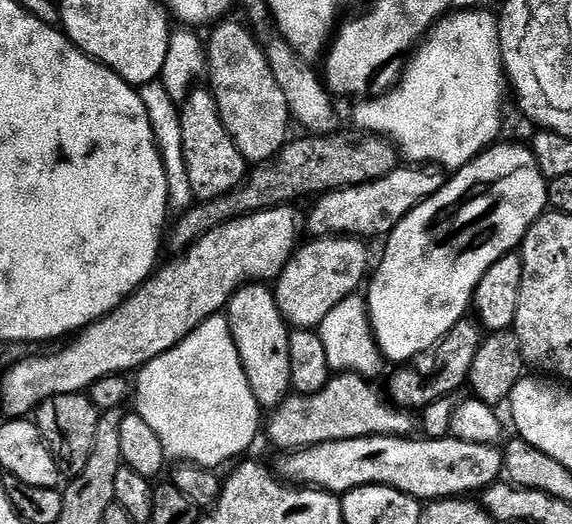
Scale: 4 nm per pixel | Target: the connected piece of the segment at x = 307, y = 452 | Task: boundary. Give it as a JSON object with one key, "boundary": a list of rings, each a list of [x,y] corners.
{"boundary":[[[371,435],[346,441],[323,443],[313,447],[301,447],[299,451],[285,454],[276,463],[279,478],[292,485],[319,489],[329,493],[347,493],[356,487],[393,487],[421,501],[435,501],[464,497],[468,491],[483,492],[501,478],[504,469],[504,453],[499,446],[490,443],[475,443],[461,439],[425,439],[399,435]]]}

